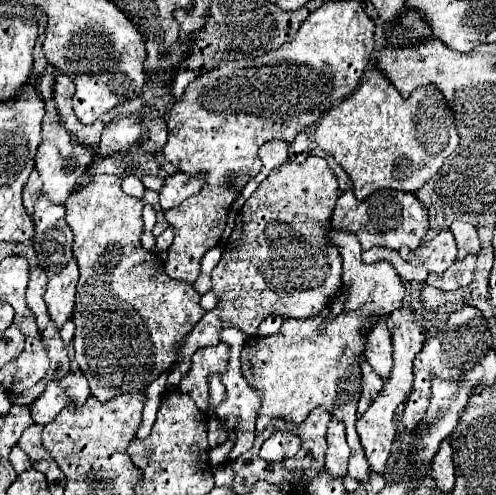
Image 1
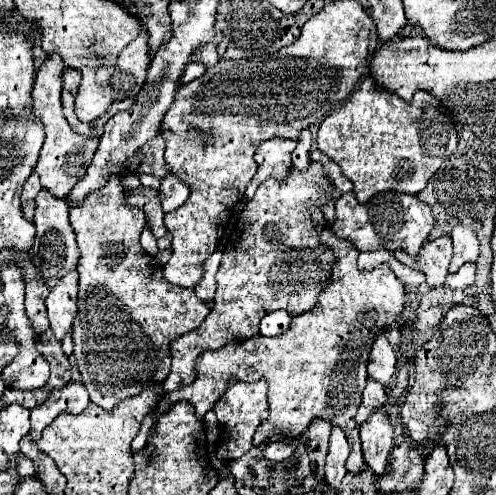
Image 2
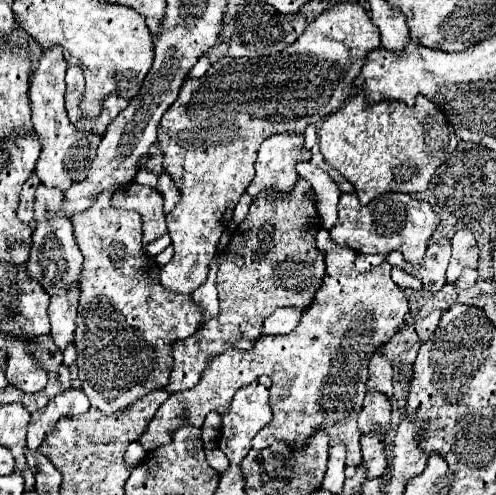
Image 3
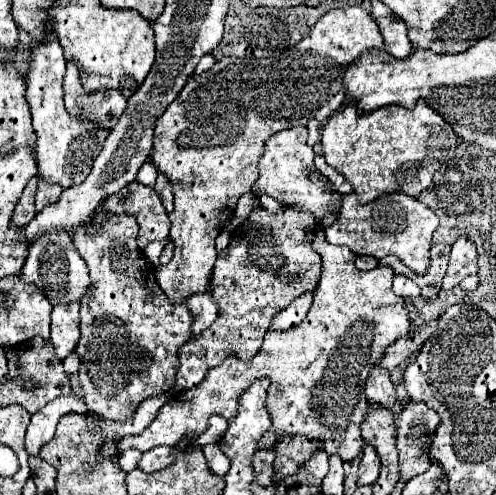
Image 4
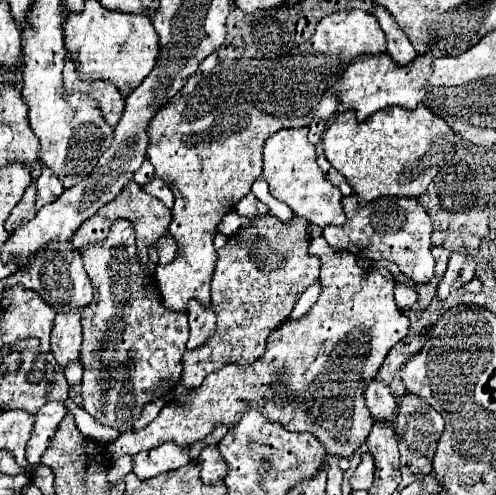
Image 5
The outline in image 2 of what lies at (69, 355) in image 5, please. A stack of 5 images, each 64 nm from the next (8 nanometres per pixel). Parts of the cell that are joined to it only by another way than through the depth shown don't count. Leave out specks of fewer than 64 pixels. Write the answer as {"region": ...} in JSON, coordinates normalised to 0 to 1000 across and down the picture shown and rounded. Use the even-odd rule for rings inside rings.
{"region":[[[141,545],[133,558],[117,566],[117,574],[101,582],[101,594],[93,602],[101,663],[109,667],[117,687],[125,687],[145,659],[153,634],[153,594],[157,594],[157,549]]]}

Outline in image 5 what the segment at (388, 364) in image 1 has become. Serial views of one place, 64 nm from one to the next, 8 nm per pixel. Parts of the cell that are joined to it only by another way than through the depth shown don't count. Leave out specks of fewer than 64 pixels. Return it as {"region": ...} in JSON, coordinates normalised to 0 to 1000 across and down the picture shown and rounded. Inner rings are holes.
{"region":[[[766,760],[750,764],[734,796],[738,796],[738,820],[754,848],[790,848],[794,844],[798,800],[790,796],[786,780],[766,768]]]}

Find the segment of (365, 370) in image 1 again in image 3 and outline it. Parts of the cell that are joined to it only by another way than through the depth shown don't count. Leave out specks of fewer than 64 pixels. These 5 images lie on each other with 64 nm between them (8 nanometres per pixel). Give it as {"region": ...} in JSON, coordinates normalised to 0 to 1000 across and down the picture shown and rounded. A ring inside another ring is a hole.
{"region":[[[742,784],[738,800],[734,800],[734,824],[722,836],[726,873],[738,873],[742,865],[750,865],[750,857],[774,857],[774,865],[782,865],[786,828],[790,828],[790,820],[786,820],[782,804],[770,792]]]}

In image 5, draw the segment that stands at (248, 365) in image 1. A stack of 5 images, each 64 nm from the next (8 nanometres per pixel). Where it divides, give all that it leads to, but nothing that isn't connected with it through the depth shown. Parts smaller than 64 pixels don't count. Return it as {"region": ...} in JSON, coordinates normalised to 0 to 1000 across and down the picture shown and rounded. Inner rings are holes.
{"region":[[[637,477],[625,489],[625,509],[637,513],[649,529],[645,537],[645,574],[649,590],[625,630],[601,646],[585,646],[565,655],[536,691],[536,711],[500,743],[480,735],[456,735],[452,743],[419,756],[399,784],[387,784],[375,796],[355,800],[335,812],[323,836],[286,869],[286,873],[254,873],[242,877],[230,893],[222,893],[222,921],[246,917],[278,917],[286,909],[306,909],[331,893],[351,893],[359,901],[383,901],[395,889],[407,889],[427,873],[440,853],[456,861],[476,857],[484,848],[492,824],[516,808],[524,828],[544,853],[560,853],[581,873],[625,873],[633,877],[657,905],[661,917],[706,925],[730,897],[734,881],[742,881],[742,865],[750,861],[750,840],[738,824],[734,784],[742,768],[758,760],[786,703],[806,691],[827,663],[823,638],[794,610],[794,558],[778,541],[734,545],[718,533],[718,517],[702,505],[669,501],[653,477]]]}

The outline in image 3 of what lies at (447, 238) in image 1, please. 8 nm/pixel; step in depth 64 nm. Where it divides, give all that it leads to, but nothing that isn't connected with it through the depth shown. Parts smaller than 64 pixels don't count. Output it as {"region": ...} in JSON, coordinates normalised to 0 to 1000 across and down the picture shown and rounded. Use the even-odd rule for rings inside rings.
{"region":[[[891,481],[883,489],[871,489],[859,501],[859,517],[847,533],[819,529],[806,509],[790,509],[782,517],[782,529],[790,537],[806,537],[819,549],[835,554],[839,562],[847,562],[855,582],[883,590],[899,574],[899,541],[903,541],[903,529],[907,529],[907,485]]]}

